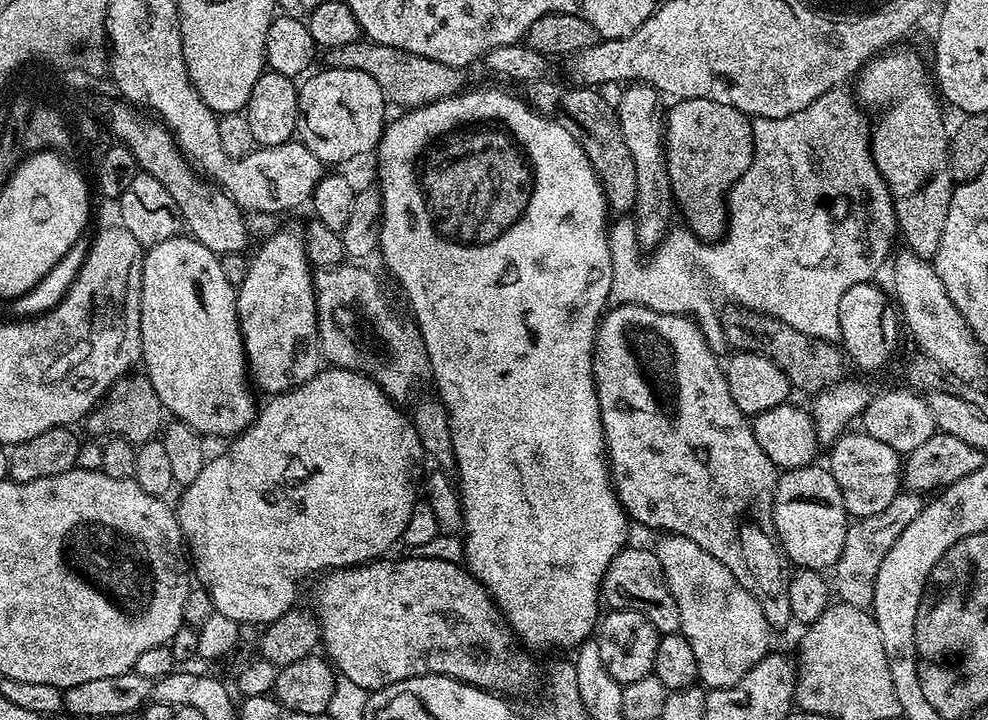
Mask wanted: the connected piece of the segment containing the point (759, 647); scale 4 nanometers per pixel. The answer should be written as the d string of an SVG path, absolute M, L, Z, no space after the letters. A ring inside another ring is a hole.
M675 534L659 538L654 551L664 567L670 594L674 594L678 602L680 632L690 642L694 658L698 658L699 683L708 690L734 686L742 674L749 672L770 651L770 629L762 606L754 594L750 594L714 554L706 554L698 542Z

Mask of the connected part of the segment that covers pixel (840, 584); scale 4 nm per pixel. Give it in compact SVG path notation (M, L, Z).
M902 490L896 495L894 502L890 502L890 506L882 510L882 514L870 514L870 518L853 519L849 523L846 542L842 542L842 554L834 565L834 592L835 595L836 592L840 595L837 597L843 603L855 608L871 609L874 582L878 582L878 570L882 570L882 561L886 554L890 554L890 546L898 542L902 530L906 530L906 526L910 526L910 522L914 522L914 518L922 514L925 503L925 497L921 493Z

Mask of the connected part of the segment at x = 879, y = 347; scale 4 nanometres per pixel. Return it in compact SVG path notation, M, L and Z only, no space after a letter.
M876 282L850 286L850 290L842 294L842 302L838 302L839 343L847 359L851 363L853 360L864 372L882 367L891 358L896 348L896 324L898 328L897 309L889 293L887 296Z

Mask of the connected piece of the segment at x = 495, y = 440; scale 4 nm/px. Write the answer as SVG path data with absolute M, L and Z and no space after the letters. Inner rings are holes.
M480 88L477 92L472 91L465 90L459 92L457 96L448 96L445 100L439 100L421 108L405 111L403 114L400 114L400 117L393 124L391 121L385 127L384 134L380 137L380 143L374 152L376 168L380 171L380 184L378 183L380 194L380 246L378 252L379 255L384 255L385 266L392 271L393 278L400 283L401 290L408 295L408 304L412 307L413 312L411 315L414 317L414 323L419 328L426 346L430 380L436 383L435 395L444 404L445 410L448 412L449 432L452 435L452 448L459 472L458 493L462 509L462 535L464 534L464 552L468 555L466 567L472 573L472 577L480 581L480 585L488 590L492 603L500 609L509 629L511 629L515 639L521 645L527 646L529 649L556 647L576 650L591 637L588 636L591 632L593 635L594 629L597 627L598 617L601 615L600 608L602 609L602 585L606 570L613 558L629 543L628 524L630 525L630 517L624 511L622 505L620 505L620 500L616 496L616 489L612 486L612 473L608 467L608 453L604 447L602 414L598 406L596 380L592 376L592 350L596 346L596 330L606 309L609 307L608 295L610 294L610 278L612 277L610 246L608 245L609 225L607 223L604 224L604 212L606 213L604 188L600 184L600 179L596 177L596 171L590 166L582 146L574 138L574 134L570 134L570 130L566 130L566 126L562 126L558 121L550 119L549 116L543 116L540 112L535 112L528 105L528 101L519 95L516 95L517 97L511 96L510 93L503 92L500 88Z

